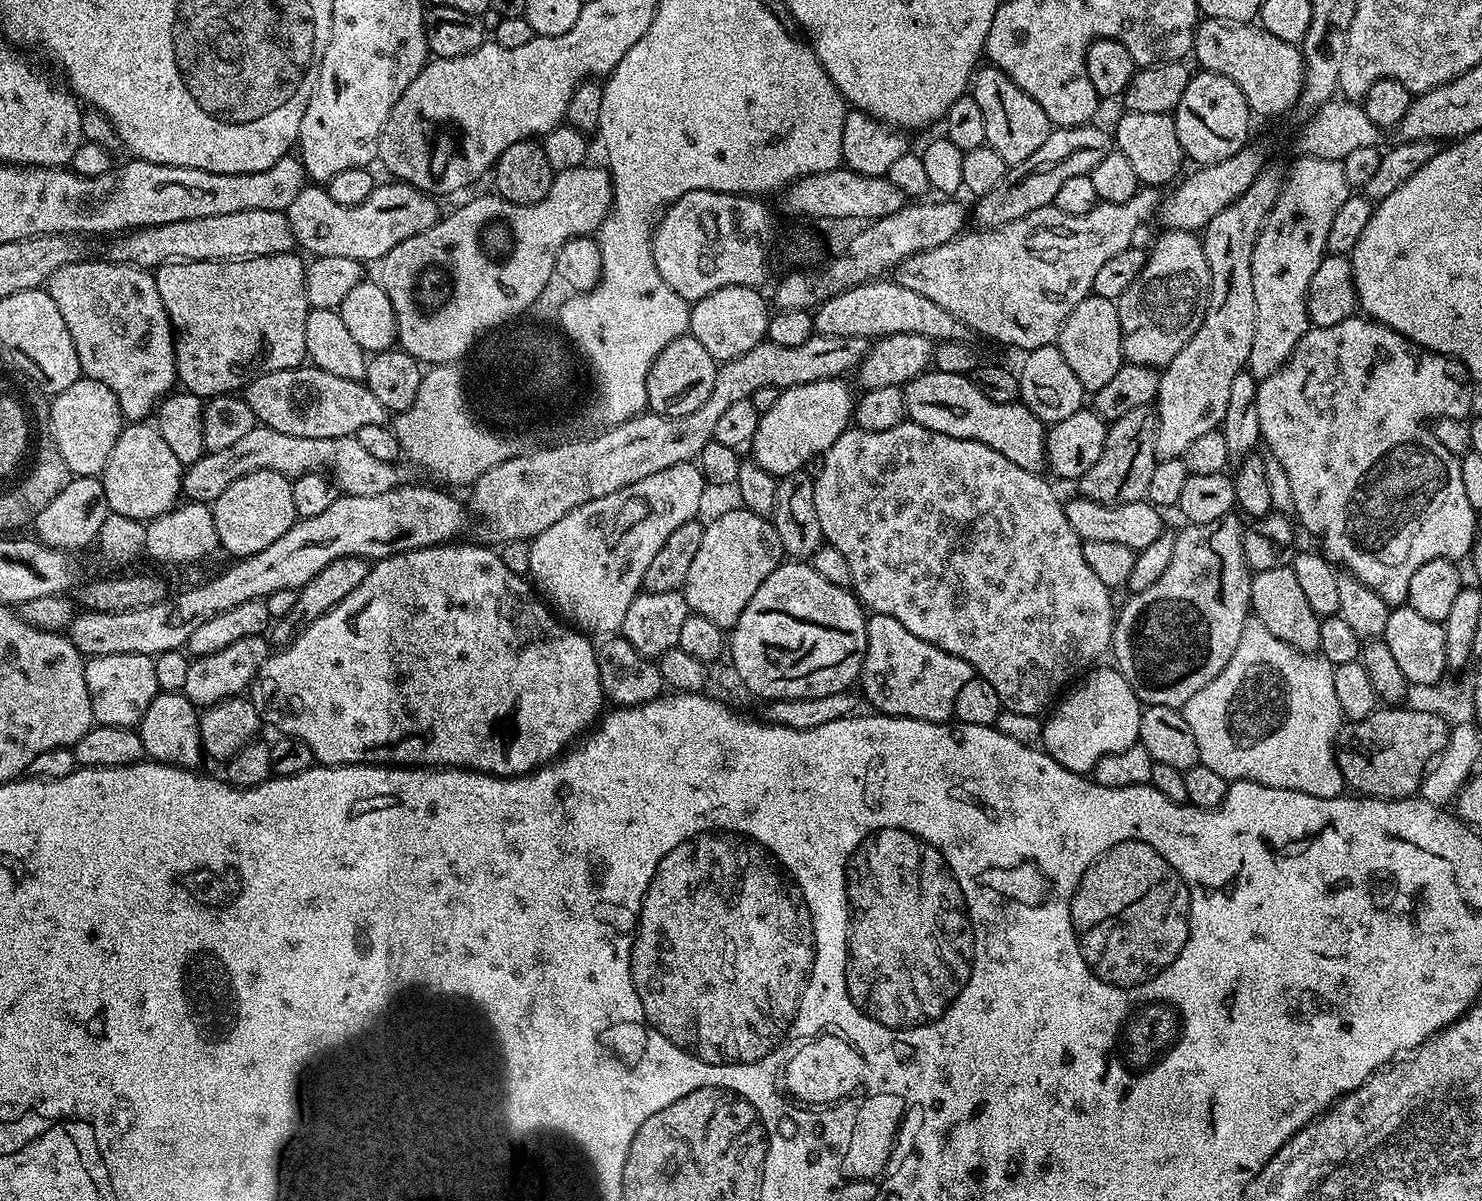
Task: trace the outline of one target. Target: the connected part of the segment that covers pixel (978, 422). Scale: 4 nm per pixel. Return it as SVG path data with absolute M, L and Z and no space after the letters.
M935 370L924 372L903 385L903 389L906 416L911 423L926 426L926 430L934 430L950 438L982 442L982 446L998 450L1002 458L1010 458L1010 462L1014 462L1014 466L1022 466L1022 470L1030 470L1037 474L1045 471L1046 425L1022 402L990 402L990 398L986 398L986 394L982 394L982 390L978 390L978 386L974 386L974 382L968 376Z

